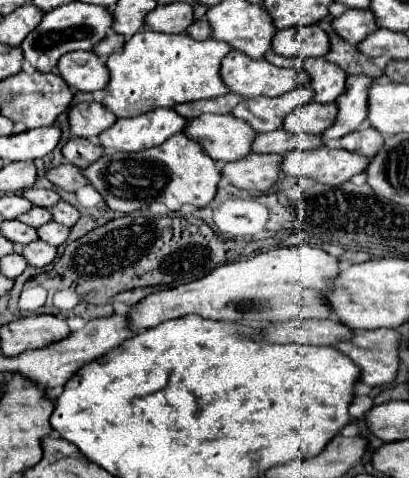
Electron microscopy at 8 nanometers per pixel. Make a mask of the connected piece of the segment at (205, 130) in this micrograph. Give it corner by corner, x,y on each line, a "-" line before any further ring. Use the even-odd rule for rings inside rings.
203,114
187,120
183,134
201,144
203,152
221,164
247,156
251,152
251,140
255,138
251,126
231,114

